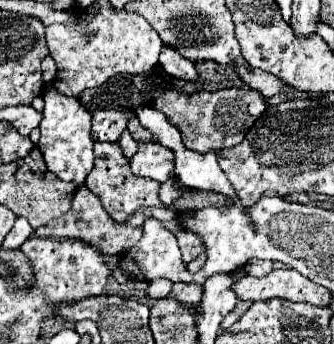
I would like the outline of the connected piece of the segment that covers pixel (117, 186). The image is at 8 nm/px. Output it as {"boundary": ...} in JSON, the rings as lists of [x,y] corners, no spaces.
{"boundary":[[[118,142],[94,144],[94,168],[86,178],[86,186],[102,200],[104,208],[116,222],[126,222],[132,214],[144,208],[164,208],[158,198],[160,182],[154,182],[152,178],[134,178],[130,170],[130,160],[124,158]]]}

